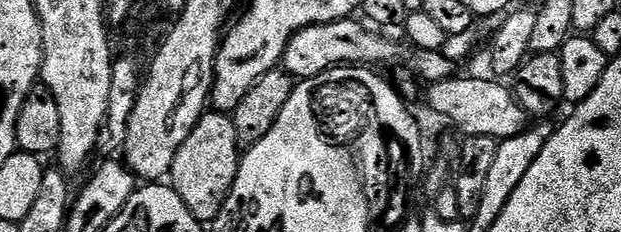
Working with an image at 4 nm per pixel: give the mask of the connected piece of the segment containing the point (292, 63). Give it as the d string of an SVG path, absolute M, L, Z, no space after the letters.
M354 18L339 19L337 22L323 23L321 26L309 26L299 30L283 54L282 68L292 78L309 81L314 76L323 75L339 63L346 65L370 66L401 65L411 72L417 73L426 84L439 83L452 76L450 66L444 65L442 56L433 50L417 49L406 41L397 43L391 39L381 37L362 22L357 23Z

